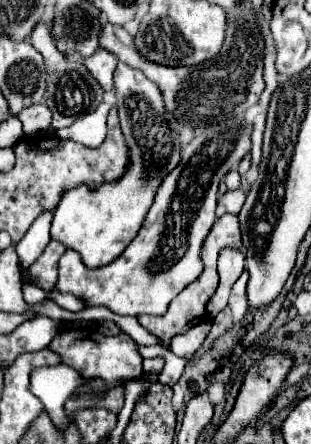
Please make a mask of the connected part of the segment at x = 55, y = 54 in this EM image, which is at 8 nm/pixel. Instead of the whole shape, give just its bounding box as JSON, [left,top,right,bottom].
[30,23,64,63]

